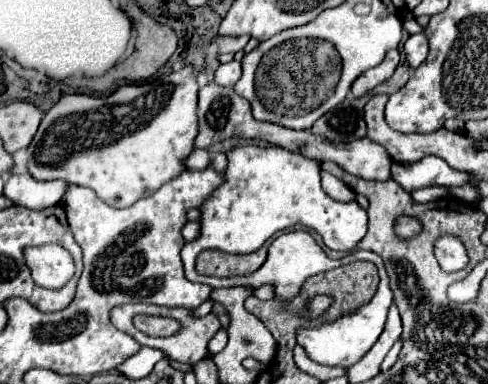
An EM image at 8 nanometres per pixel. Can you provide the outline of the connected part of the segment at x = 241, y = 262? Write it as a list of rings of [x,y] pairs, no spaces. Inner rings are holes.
[[[274,235],[268,239],[259,252],[245,254],[245,256],[231,256],[231,254],[219,252],[219,250],[207,250],[197,260],[197,271],[202,275],[219,278],[253,274],[265,262],[268,248],[276,237],[277,235]]]

